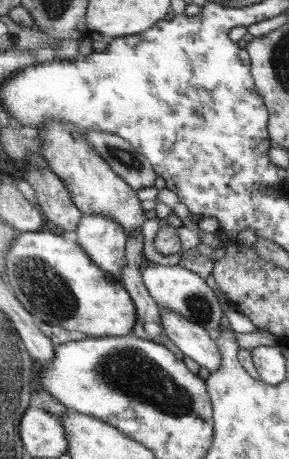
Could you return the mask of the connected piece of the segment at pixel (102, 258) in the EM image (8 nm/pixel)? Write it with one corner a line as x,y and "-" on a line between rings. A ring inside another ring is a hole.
82,214
74,238
90,258
112,279
122,280
122,267
126,265
128,236
122,227
108,216

